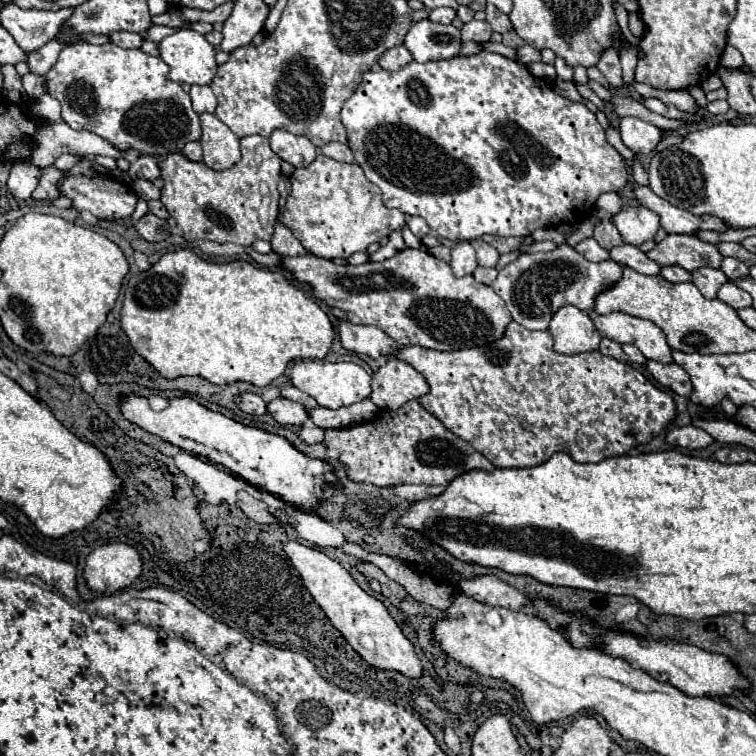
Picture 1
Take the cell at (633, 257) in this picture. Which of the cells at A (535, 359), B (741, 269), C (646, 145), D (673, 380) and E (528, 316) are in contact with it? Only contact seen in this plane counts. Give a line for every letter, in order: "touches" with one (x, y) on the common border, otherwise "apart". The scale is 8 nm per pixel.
A: apart
B: apart
C: apart
D: apart
E: touches (615, 261)

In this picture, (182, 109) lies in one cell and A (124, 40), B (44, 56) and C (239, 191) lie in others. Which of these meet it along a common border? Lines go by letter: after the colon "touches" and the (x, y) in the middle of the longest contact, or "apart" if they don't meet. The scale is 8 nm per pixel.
A: touches (123, 47)
B: touches (57, 59)
C: touches (171, 153)

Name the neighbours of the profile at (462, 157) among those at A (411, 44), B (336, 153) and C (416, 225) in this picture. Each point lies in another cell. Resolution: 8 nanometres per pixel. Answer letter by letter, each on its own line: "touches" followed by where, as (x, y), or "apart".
A: touches (434, 60)
B: touches (352, 152)
C: touches (424, 221)

